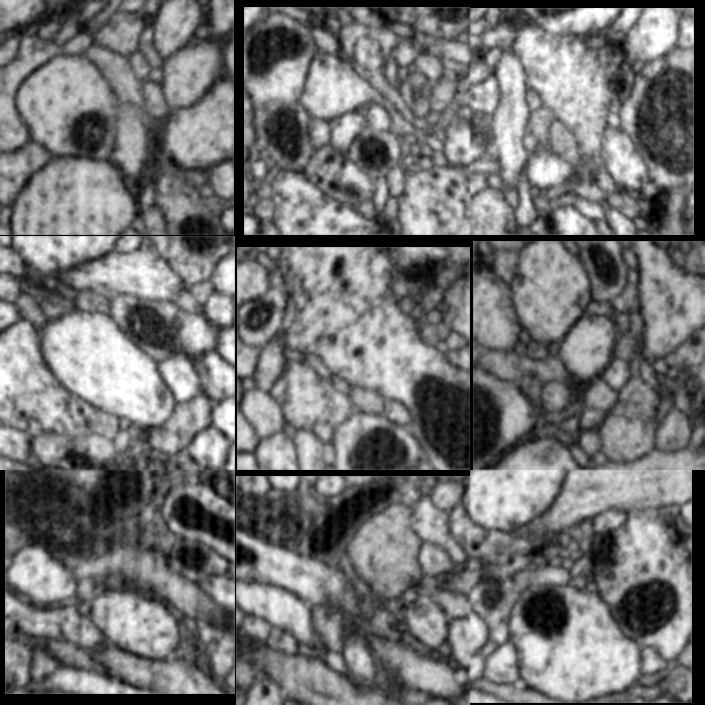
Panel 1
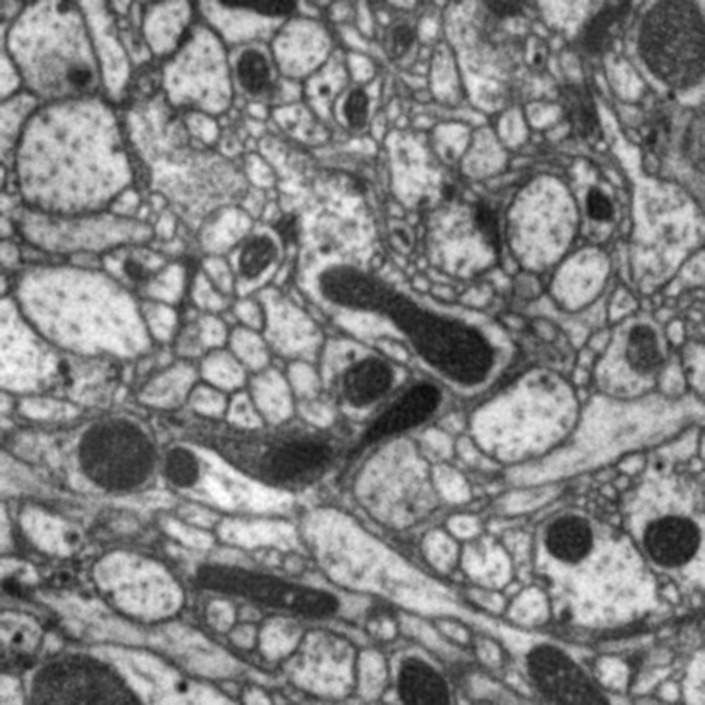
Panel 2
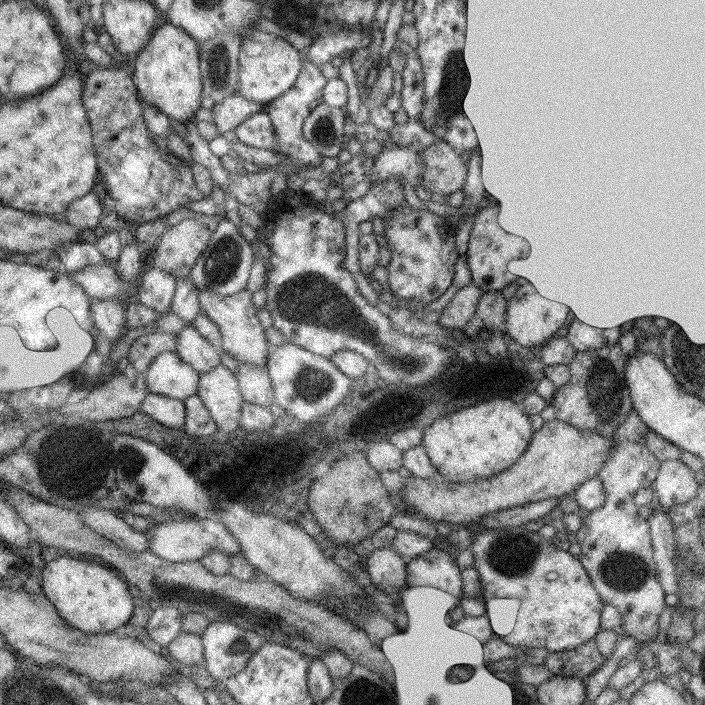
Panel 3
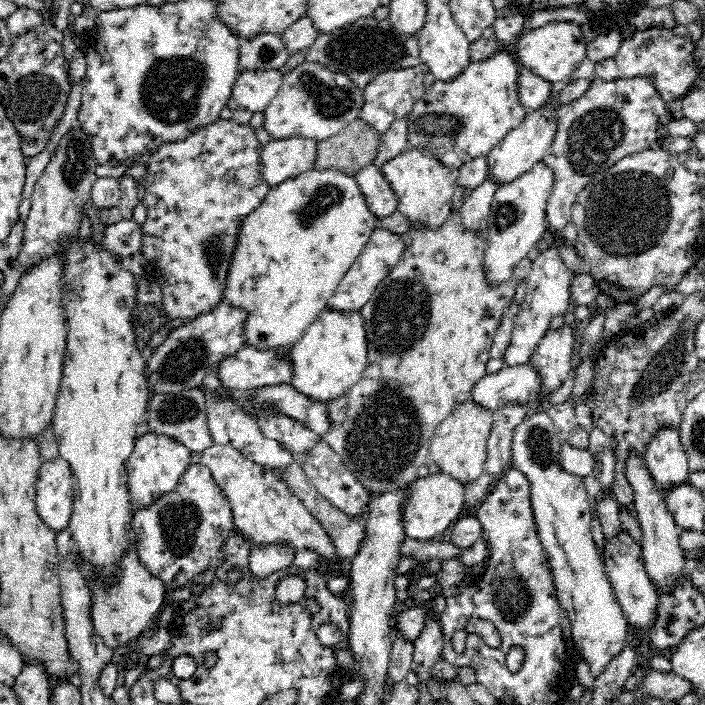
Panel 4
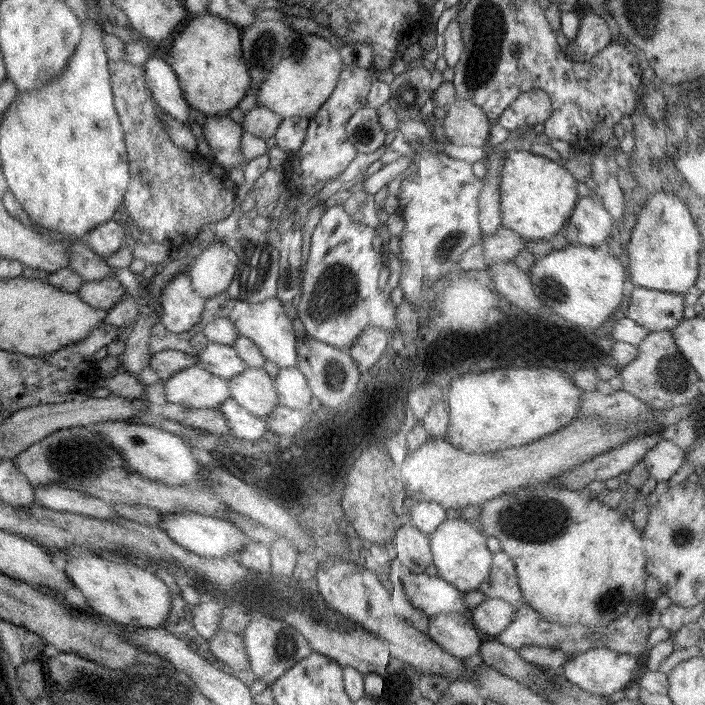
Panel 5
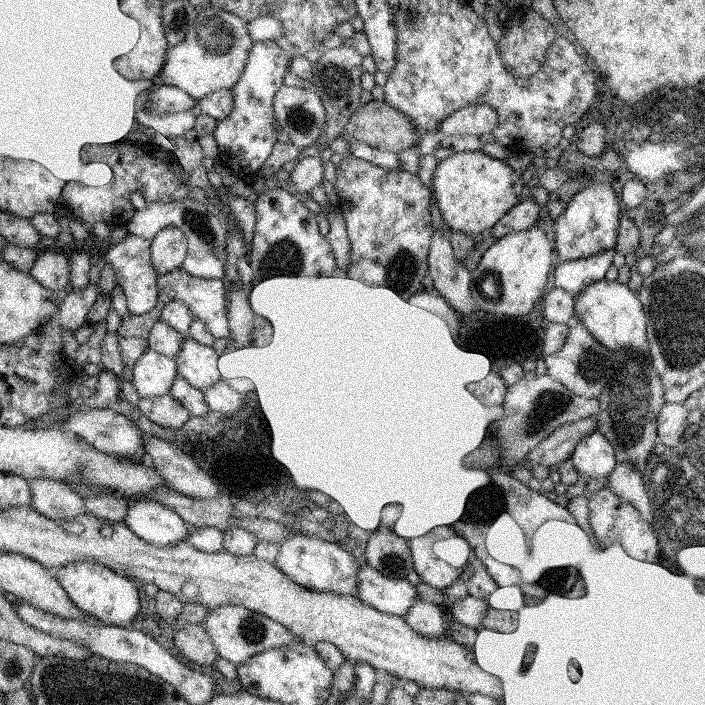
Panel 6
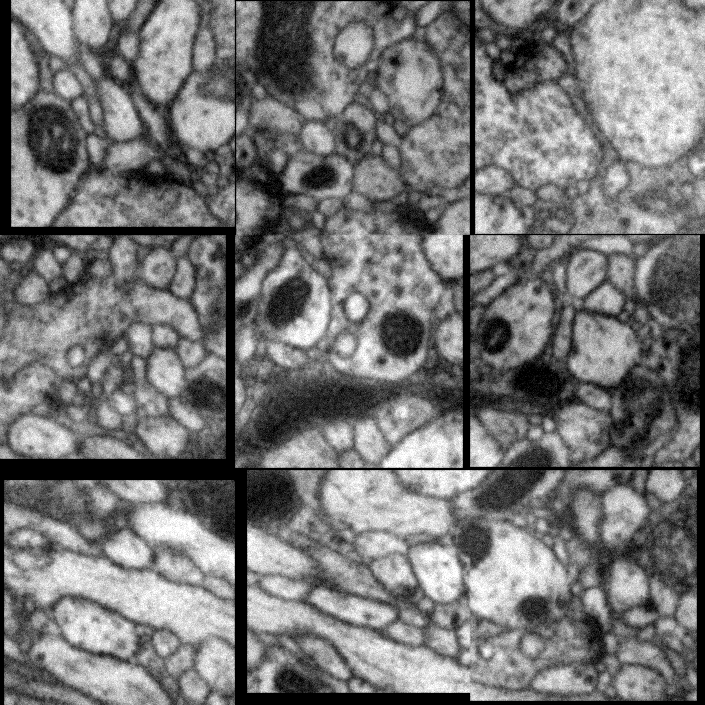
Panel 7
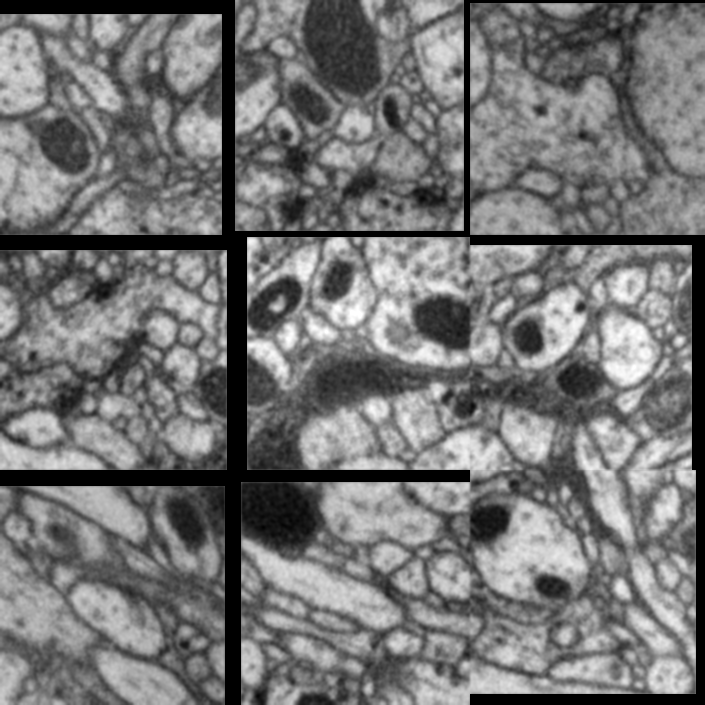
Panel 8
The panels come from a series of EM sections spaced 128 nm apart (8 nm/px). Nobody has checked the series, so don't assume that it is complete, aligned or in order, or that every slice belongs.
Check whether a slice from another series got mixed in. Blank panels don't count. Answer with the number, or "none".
4

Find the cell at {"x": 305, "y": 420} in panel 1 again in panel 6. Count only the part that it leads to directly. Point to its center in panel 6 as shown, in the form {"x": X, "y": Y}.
{"x": 209, "y": 299}

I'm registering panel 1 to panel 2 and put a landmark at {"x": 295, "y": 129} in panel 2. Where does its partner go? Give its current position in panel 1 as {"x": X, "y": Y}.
{"x": 313, "y": 179}

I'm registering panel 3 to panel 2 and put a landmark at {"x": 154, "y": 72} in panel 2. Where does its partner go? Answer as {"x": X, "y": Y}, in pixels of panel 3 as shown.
{"x": 126, "y": 79}

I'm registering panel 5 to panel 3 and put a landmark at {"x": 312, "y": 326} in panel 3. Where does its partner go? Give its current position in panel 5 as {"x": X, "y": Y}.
{"x": 340, "y": 319}

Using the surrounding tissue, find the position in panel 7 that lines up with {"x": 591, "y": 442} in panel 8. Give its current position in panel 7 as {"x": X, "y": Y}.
{"x": 572, "y": 438}

